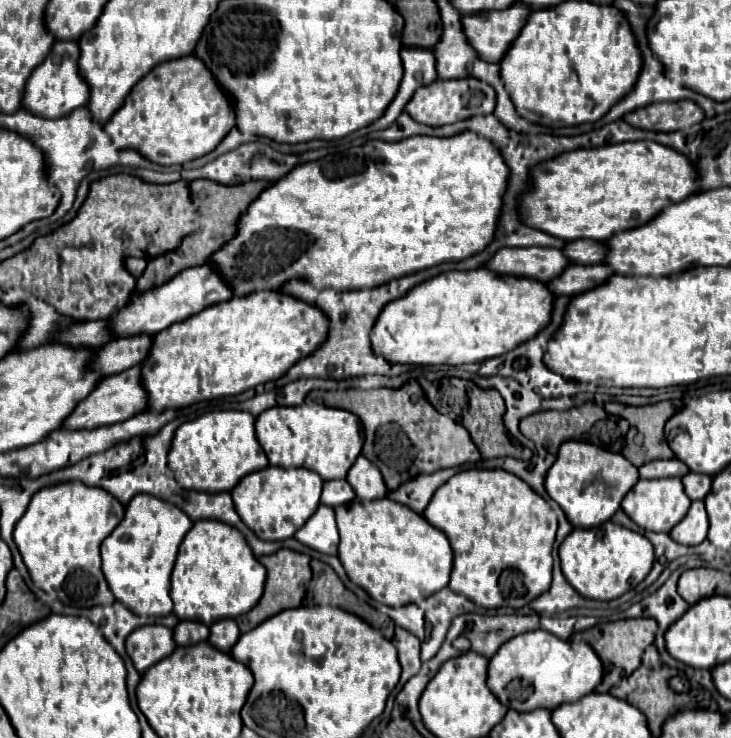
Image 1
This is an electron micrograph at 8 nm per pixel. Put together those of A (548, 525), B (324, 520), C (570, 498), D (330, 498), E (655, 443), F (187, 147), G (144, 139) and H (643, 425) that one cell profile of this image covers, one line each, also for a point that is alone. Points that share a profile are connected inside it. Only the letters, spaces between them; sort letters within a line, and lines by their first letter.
A
B
C
D
E H
F G

